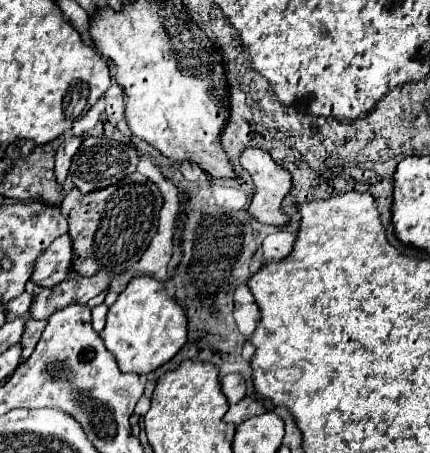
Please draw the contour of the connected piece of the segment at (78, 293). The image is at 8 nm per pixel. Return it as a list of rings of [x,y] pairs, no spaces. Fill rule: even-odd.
[[[95,272],[95,276],[75,276],[67,278],[53,288],[43,288],[37,300],[29,308],[29,316],[35,320],[47,320],[51,312],[67,304],[87,304],[91,298],[109,288],[111,272]]]

